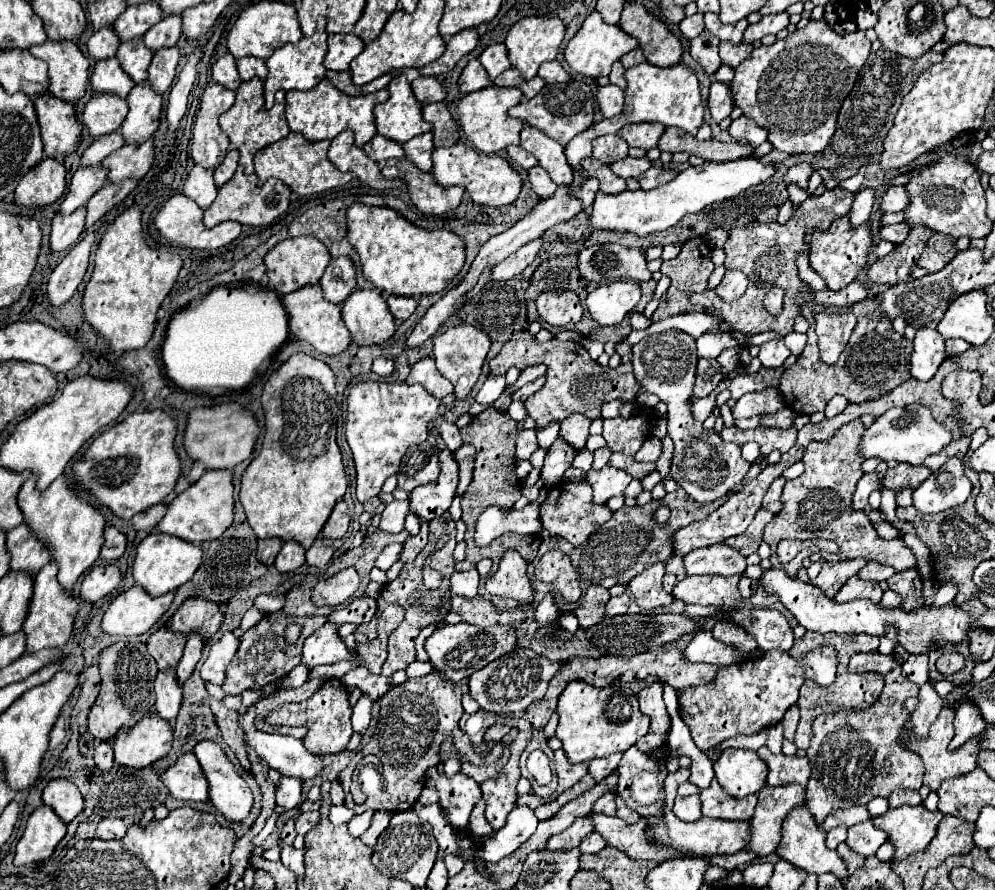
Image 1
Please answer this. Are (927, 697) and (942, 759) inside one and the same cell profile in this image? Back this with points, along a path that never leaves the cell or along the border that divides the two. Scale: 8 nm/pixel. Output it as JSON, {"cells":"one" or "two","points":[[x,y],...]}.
{"cells":"two","points":[[909,721],[913,724],[913,737],[924,739],[934,720],[939,716],[940,710],[946,704]]}

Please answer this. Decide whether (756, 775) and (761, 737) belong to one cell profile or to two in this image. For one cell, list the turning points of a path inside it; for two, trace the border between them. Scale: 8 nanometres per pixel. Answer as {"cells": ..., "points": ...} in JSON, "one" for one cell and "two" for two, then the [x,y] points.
{"cells":"two","points":[[722,752],[724,750],[727,750],[728,748],[754,750],[755,752],[757,752]]}

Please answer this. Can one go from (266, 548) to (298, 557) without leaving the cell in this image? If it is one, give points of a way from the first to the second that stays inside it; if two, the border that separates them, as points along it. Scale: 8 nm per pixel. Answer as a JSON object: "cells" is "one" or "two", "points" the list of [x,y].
{"cells":"two","points":[[274,565],[274,562],[276,561],[276,556],[278,556],[280,550],[282,549],[283,542]]}

